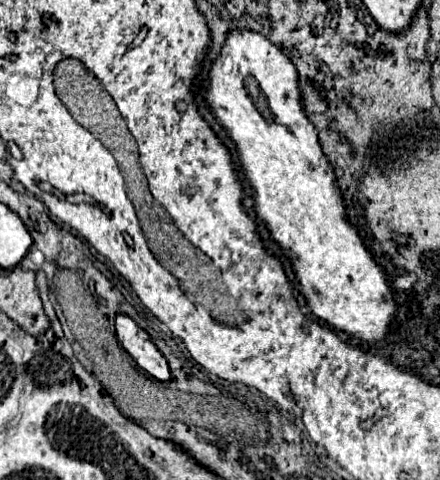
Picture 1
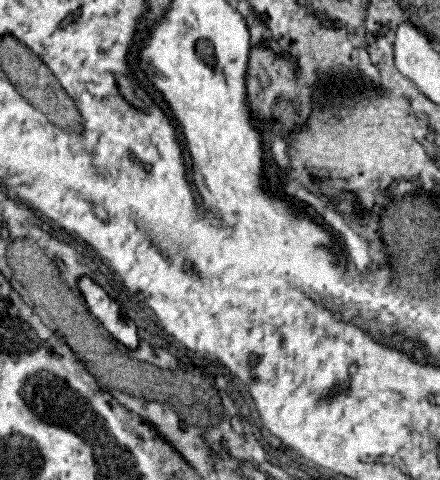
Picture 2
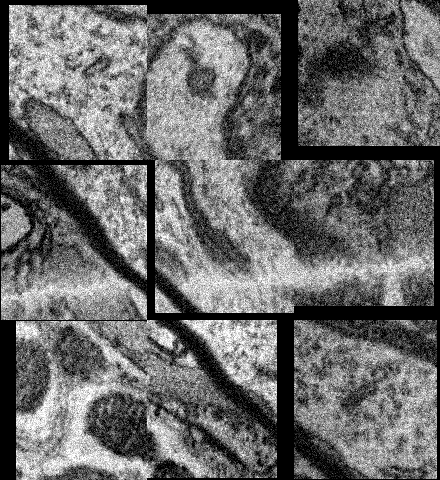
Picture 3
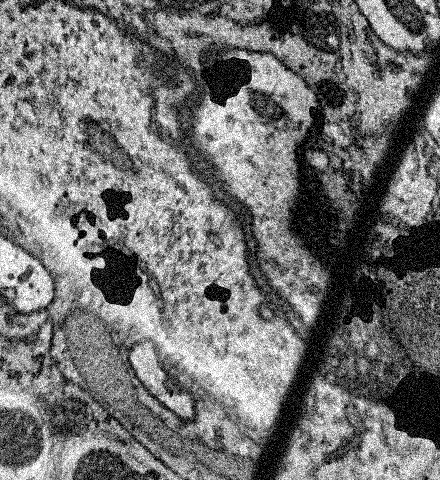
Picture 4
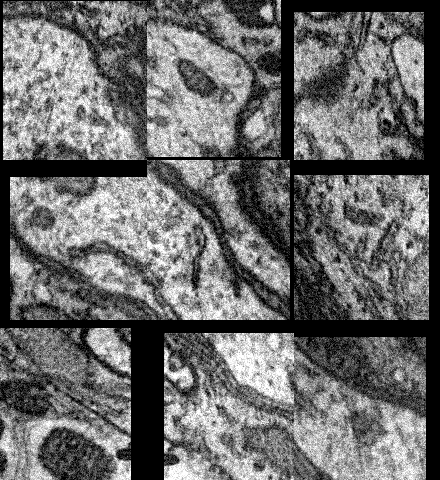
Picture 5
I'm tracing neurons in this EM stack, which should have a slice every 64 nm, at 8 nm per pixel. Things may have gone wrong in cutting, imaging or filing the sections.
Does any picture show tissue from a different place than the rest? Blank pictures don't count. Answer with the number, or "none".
none

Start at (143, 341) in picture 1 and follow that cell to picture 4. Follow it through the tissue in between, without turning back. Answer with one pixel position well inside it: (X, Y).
(142, 358)

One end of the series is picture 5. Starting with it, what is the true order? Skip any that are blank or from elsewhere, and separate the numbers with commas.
5, 4, 3, 2, 1

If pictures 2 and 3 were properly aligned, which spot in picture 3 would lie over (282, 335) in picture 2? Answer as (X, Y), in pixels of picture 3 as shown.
(302, 358)

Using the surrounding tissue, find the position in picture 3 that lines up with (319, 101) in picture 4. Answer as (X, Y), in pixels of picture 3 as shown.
(246, 50)

